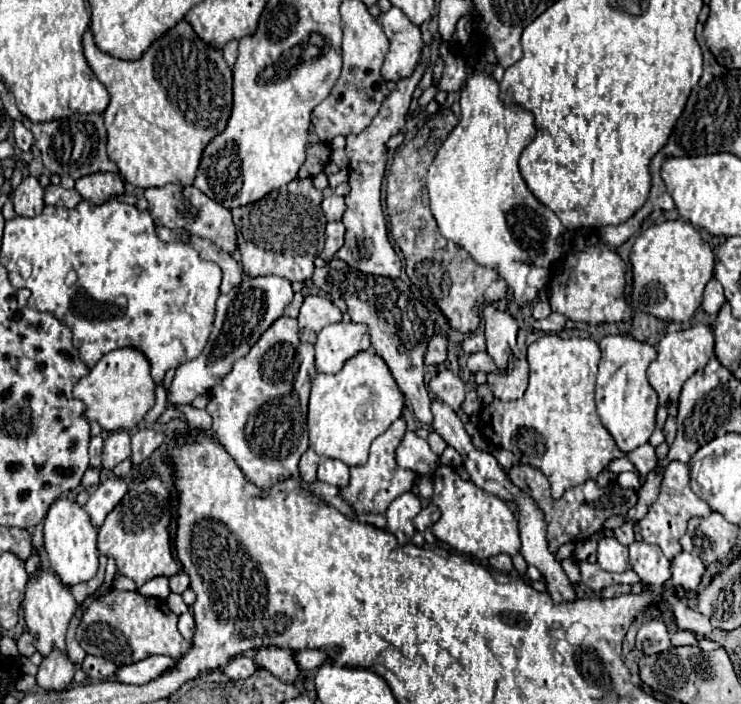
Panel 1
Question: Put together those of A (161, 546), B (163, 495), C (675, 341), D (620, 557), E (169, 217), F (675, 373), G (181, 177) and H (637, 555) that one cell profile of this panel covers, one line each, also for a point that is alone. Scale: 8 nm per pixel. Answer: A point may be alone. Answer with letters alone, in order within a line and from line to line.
A B
C F
D
E
G
H

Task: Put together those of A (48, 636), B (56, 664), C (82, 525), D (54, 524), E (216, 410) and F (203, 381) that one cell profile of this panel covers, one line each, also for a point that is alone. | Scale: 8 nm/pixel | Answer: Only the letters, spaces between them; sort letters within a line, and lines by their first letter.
A
B
C D
E
F

